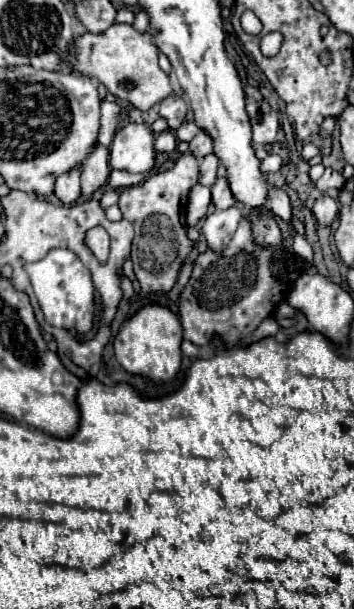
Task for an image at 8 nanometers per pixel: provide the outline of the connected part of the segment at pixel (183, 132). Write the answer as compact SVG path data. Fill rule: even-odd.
M184 121L174 133L176 133L176 137L178 137L180 141L190 141L198 131L200 131L200 127L198 127L194 121Z

